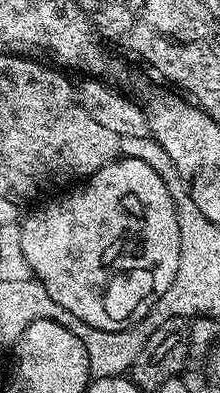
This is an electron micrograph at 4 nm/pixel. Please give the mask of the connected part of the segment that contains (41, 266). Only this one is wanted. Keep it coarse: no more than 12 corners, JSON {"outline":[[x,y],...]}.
{"outline":[[118,157],[20,220],[51,301],[121,331],[179,269],[164,174]]}

